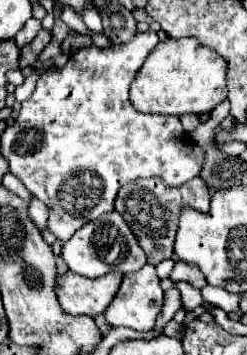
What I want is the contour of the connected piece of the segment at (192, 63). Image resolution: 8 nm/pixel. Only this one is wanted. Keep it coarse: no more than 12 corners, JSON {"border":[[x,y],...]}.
{"border":[[167,38],[131,84],[143,114],[209,114],[227,64],[195,38]]}

